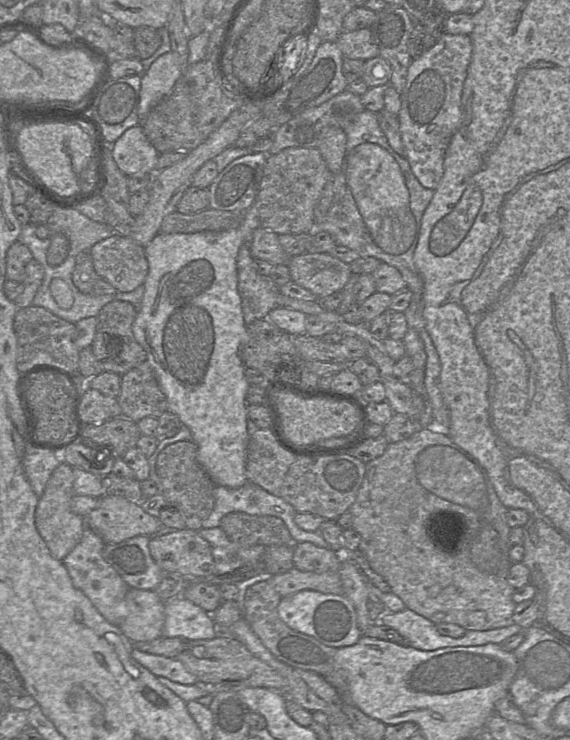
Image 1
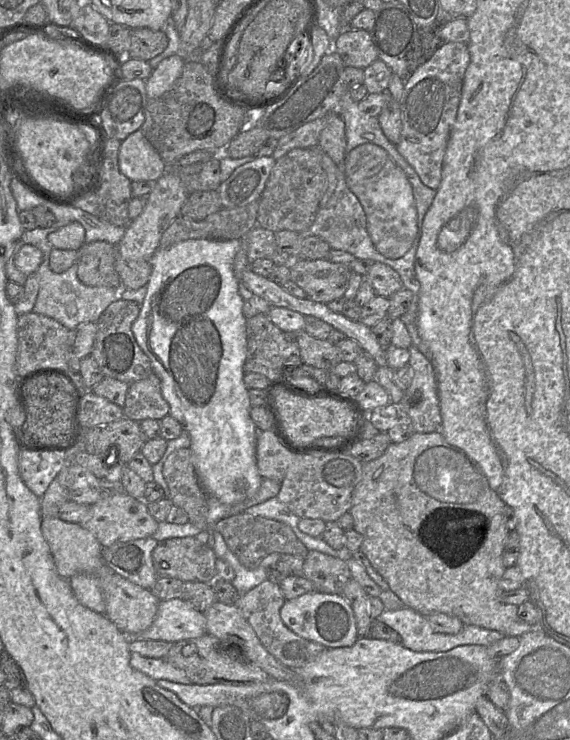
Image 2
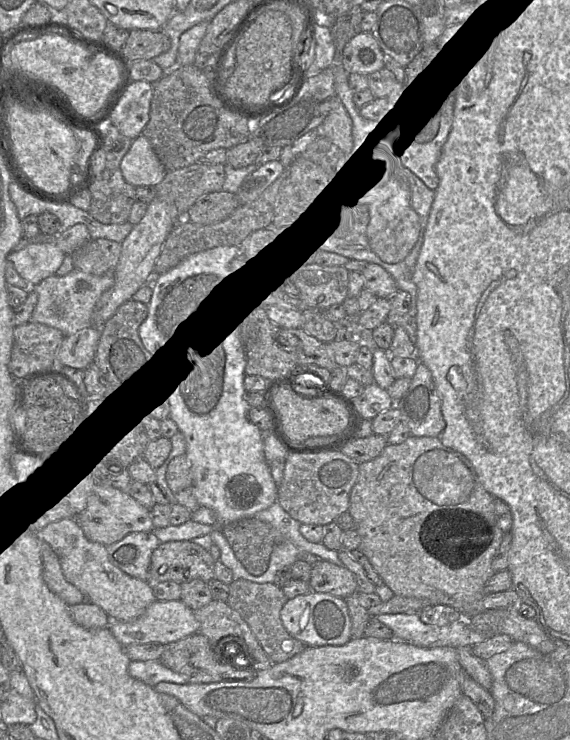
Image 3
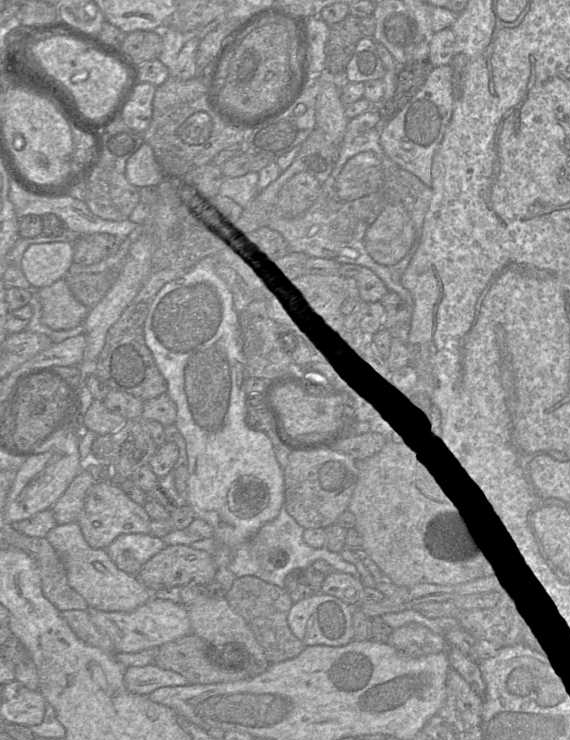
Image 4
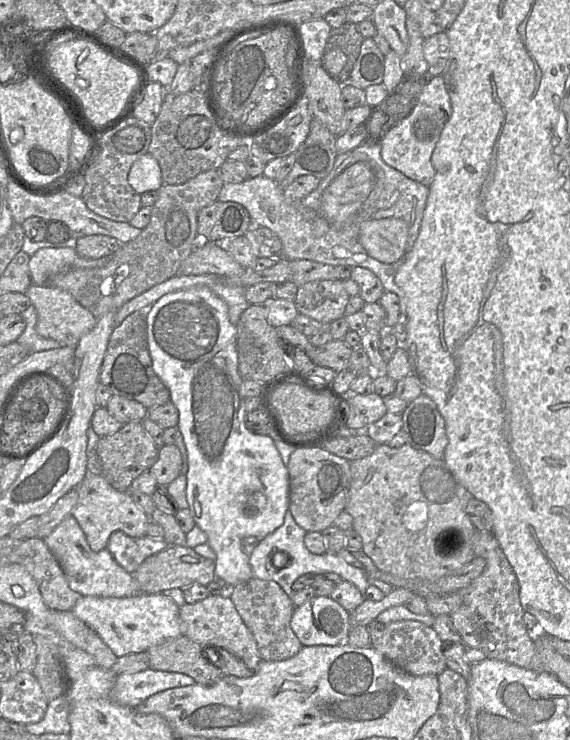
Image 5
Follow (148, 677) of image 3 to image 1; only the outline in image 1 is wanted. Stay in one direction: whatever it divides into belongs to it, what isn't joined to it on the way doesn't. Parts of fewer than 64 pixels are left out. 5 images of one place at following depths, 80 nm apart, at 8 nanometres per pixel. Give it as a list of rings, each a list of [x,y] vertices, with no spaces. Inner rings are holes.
[[[137,648],[132,649],[131,655],[156,677],[162,676],[184,685],[191,685],[197,682],[197,678],[188,672],[184,665],[176,658],[150,654]]]

